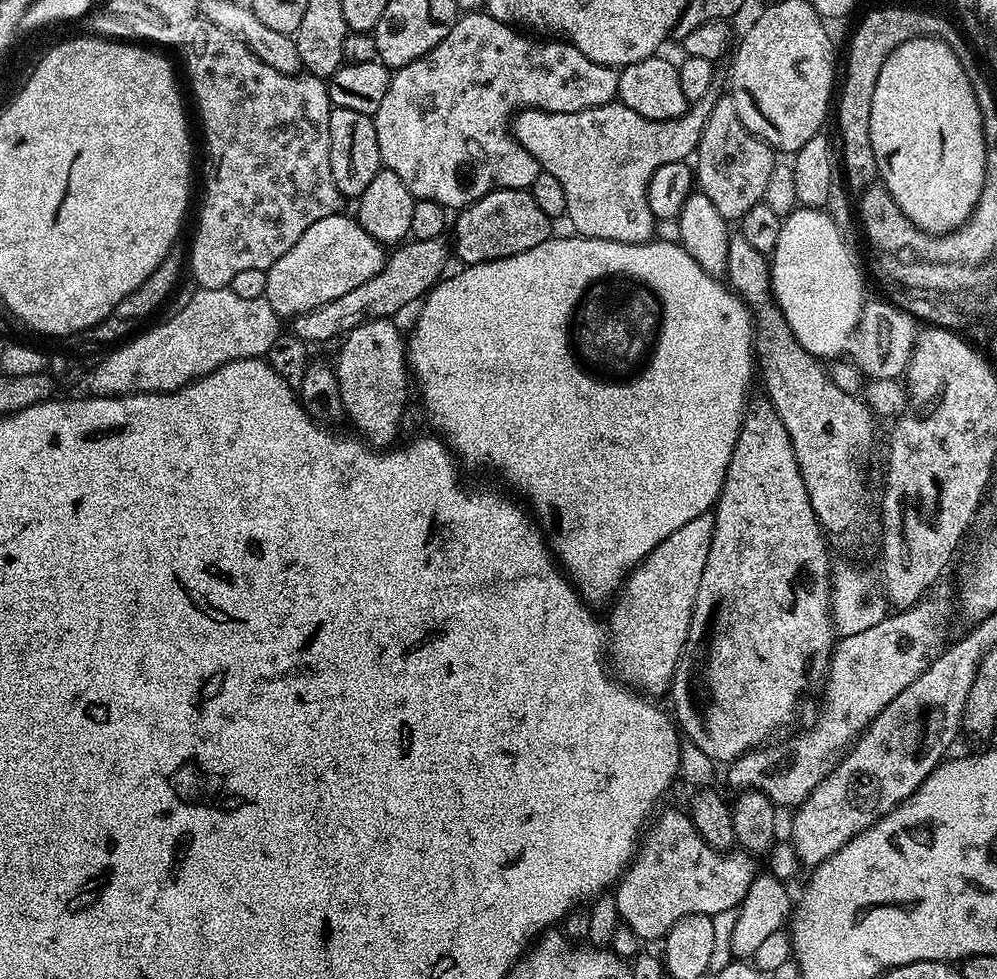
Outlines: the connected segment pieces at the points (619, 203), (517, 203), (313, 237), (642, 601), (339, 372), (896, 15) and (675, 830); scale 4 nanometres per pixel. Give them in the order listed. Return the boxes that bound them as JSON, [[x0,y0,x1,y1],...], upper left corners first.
[[510,95,713,244],[455,188,553,266],[264,214,385,318],[610,512,716,694],[334,319,408,450],[834,8,974,194],[614,811,758,942]]

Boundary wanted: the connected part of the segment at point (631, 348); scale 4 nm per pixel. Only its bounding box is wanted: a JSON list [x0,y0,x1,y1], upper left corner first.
[564,272,667,388]

